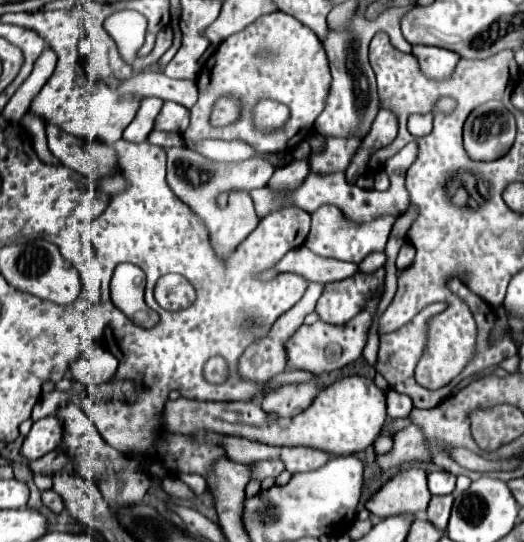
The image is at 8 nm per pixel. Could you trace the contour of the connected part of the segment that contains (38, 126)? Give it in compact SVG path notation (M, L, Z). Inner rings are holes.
M28 111L23 116L21 123L31 138L33 148L38 157L47 164L60 164L59 160L48 149L44 122Z

